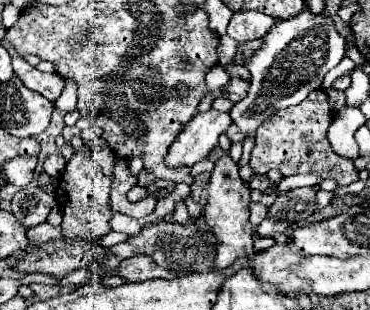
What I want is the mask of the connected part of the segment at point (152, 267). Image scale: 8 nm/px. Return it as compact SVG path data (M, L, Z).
M139 254L121 262L119 276L127 278L129 282L143 282L151 278L175 278L175 272L159 268L151 258L147 258L145 254Z

